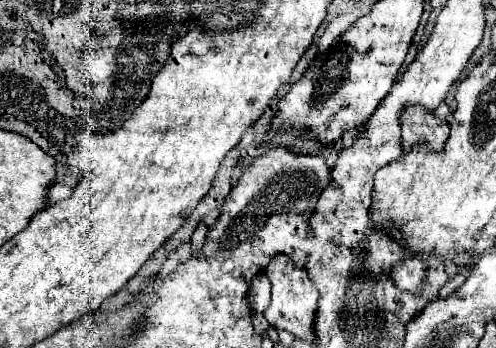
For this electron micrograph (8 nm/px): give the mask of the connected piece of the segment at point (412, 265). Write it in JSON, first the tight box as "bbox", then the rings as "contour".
{"bbox":[391,260,425,294],"contour":[[[409,260],[405,264],[399,264],[393,268],[391,278],[395,280],[395,284],[411,294],[419,294],[421,292],[421,282],[423,282],[423,270],[425,266],[419,260]]]}

